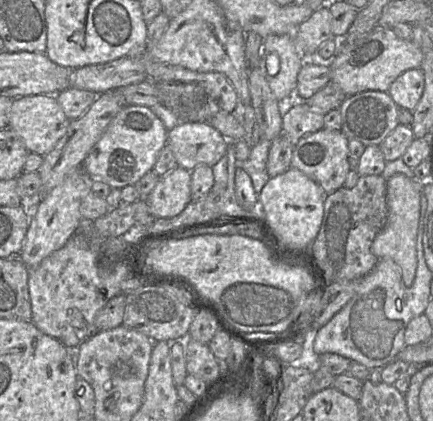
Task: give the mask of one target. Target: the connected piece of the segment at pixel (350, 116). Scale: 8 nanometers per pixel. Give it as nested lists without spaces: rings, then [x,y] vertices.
[[[364,91],[347,97],[340,106],[342,133],[366,147],[380,145],[400,124],[398,105],[388,92]]]

